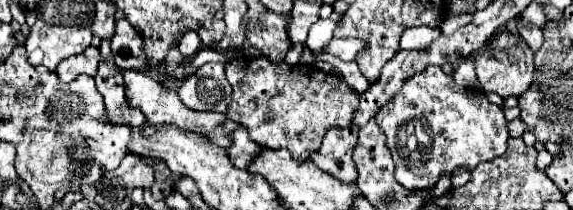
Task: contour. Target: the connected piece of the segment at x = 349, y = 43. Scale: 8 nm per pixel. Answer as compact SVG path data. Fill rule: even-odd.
M332 39L330 45L324 49L324 51L318 51L314 55L320 55L320 53L332 53L336 57L340 57L342 61L354 61L356 53L362 49L364 43L360 43L358 39Z

